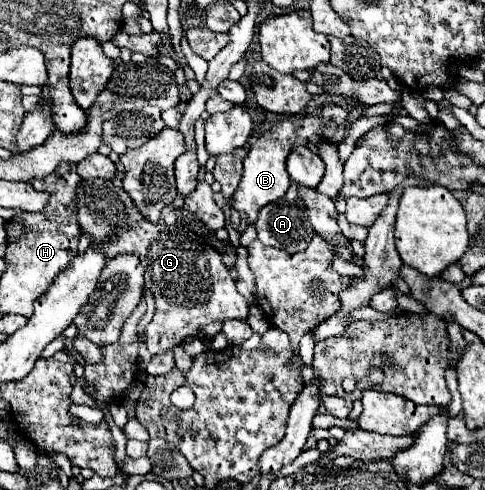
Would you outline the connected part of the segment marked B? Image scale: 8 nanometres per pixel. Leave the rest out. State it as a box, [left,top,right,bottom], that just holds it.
[231,105,349,223]

